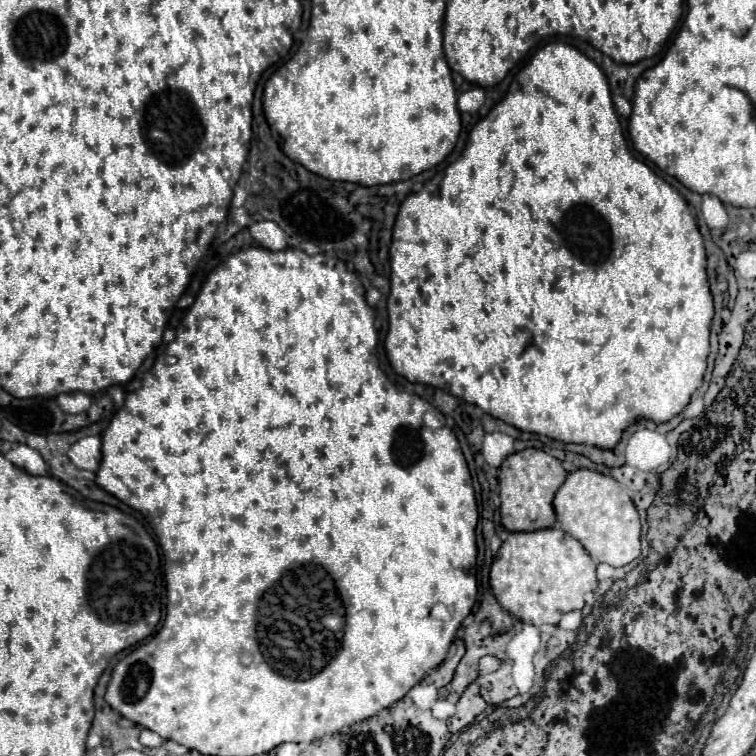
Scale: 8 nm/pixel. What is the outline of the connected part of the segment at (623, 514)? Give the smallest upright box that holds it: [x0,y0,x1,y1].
[553,470,641,566]

